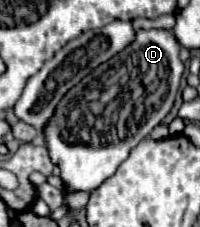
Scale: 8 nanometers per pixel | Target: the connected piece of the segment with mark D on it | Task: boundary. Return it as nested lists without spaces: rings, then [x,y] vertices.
[[[138,30],[136,40],[98,66],[92,74],[86,74],[74,90],[70,90],[60,104],[56,106],[56,112],[44,126],[44,144],[48,148],[50,160],[60,168],[60,180],[64,184],[62,196],[72,192],[92,192],[96,190],[104,180],[108,180],[118,166],[128,158],[130,150],[146,138],[154,126],[158,126],[166,114],[170,112],[174,104],[174,96],[178,92],[180,76],[184,72],[184,64],[178,58],[180,44],[168,30]]]

